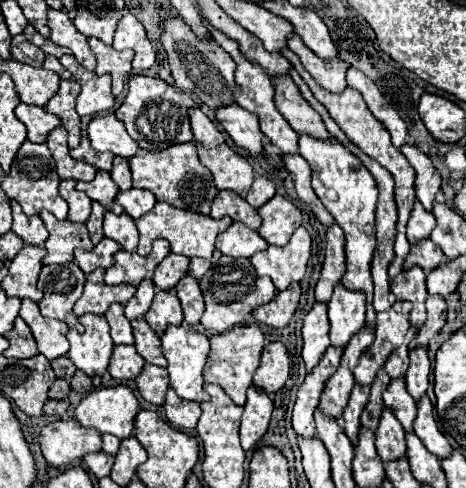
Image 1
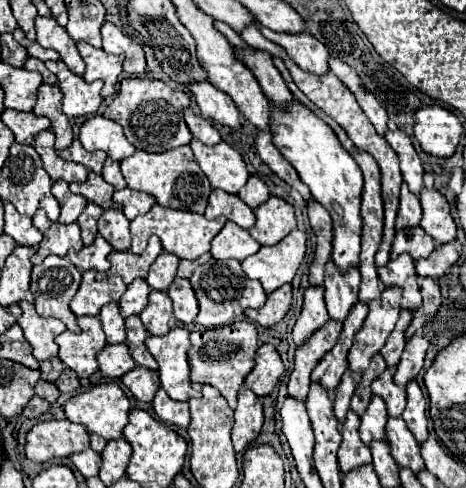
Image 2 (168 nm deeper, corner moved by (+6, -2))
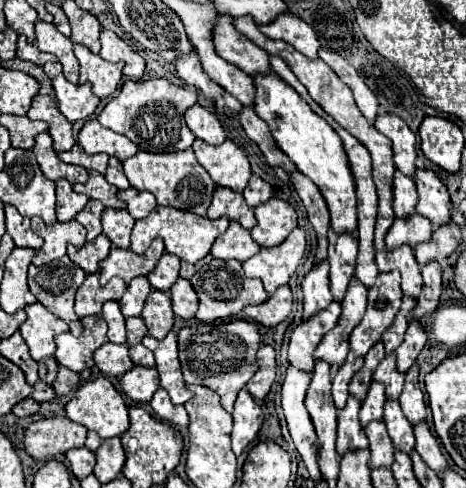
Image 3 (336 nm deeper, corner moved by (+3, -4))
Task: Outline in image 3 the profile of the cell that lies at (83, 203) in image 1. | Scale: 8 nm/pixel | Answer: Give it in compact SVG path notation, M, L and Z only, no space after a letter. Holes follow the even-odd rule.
M57 180L57 220L59 222L67 222L73 220L77 216L77 212L81 212L87 204L87 196L73 192L71 184L67 180Z

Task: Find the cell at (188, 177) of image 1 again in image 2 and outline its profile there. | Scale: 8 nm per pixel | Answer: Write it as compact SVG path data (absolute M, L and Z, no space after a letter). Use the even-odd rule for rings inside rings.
M190 146L174 148L174 150L162 152L162 154L150 154L150 152L136 150L132 156L124 158L120 162L120 166L122 166L122 174L126 178L128 188L152 194L156 198L156 202L164 208L190 210L196 214L204 214L212 188L210 188L206 174L200 170Z

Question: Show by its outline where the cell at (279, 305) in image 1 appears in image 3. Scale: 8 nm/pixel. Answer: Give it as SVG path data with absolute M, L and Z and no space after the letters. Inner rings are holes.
M281 286L275 290L273 296L269 296L269 300L265 304L247 306L243 310L243 318L255 320L263 326L277 326L289 316L291 304L293 304L293 296L291 296L289 286Z

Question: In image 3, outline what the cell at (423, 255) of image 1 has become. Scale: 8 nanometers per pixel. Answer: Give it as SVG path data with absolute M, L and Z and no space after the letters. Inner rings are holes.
M413 212L411 216L405 218L395 218L395 222L391 224L387 236L385 236L385 246L397 248L401 244L409 244L411 248L419 242L429 240L433 234L433 226L425 216L419 216L417 212Z

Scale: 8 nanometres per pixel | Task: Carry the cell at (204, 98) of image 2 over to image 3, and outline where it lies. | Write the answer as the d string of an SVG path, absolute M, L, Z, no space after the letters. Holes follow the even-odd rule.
M189 52L189 54L183 54L175 60L175 68L177 68L177 74L187 82L187 84L195 84L205 96L209 98L219 98L223 94L223 88L219 84L215 84L201 68L201 62L199 62L199 56L197 52Z

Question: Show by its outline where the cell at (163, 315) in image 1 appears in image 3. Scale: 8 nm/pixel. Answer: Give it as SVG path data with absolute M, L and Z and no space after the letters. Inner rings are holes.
M153 290L151 296L147 296L145 308L141 318L147 324L149 336L163 340L171 328L173 328L173 310L171 310L171 296L169 292L161 292L161 290Z

